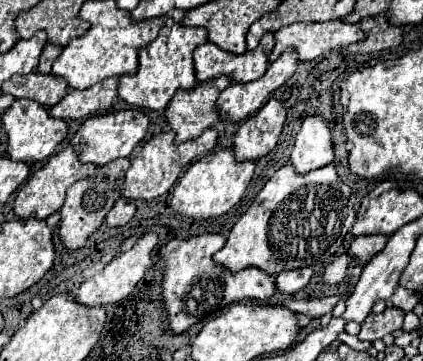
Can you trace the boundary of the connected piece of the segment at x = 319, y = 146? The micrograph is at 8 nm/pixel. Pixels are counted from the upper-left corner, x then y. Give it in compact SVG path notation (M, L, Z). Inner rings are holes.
M307 117L297 133L293 151L291 151L291 165L299 175L325 167L333 161L333 143L331 131L323 117Z

